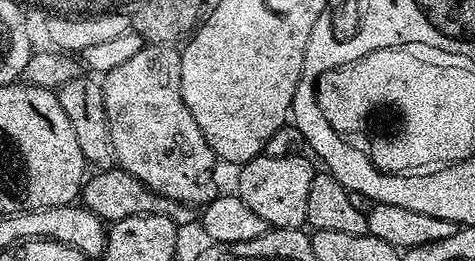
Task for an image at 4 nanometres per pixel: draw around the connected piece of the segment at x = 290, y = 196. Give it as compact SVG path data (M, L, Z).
M273 151L267 157L247 166L245 173L248 174L244 177L242 191L248 196L250 203L254 203L254 207L258 207L258 211L265 212L270 219L274 219L281 227L311 226L314 221L314 183L318 183L321 175L321 170L319 168L316 169L316 165L312 160L311 156L299 157L298 155L286 155L279 151Z

